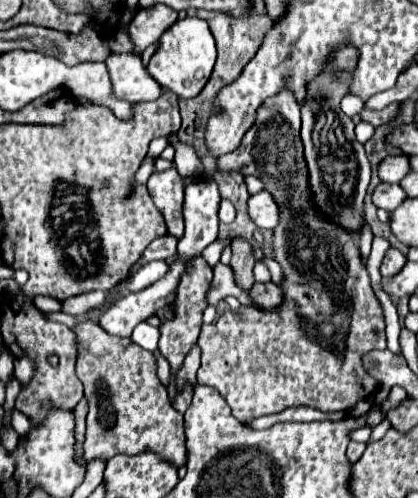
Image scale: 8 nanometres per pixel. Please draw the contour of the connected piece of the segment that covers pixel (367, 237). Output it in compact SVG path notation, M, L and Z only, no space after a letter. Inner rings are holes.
M365 224L361 228L361 238L359 238L359 248L361 248L361 258L367 262L369 258L369 250L371 250L371 240L373 240L373 234L371 234L371 228Z

